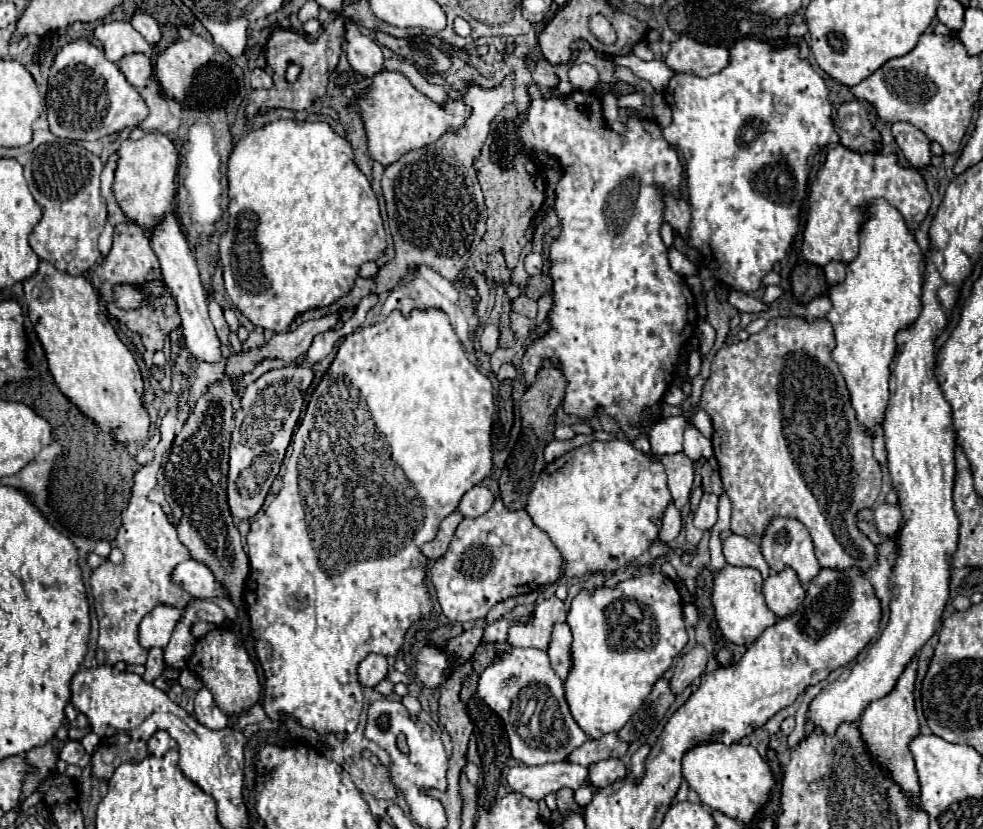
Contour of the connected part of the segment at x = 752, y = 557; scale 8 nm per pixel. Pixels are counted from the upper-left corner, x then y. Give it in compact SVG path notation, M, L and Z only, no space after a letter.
M737 534L727 536L723 542L723 554L725 554L727 564L731 566L751 566L751 568L757 568L763 578L769 576L771 568L765 562L759 546L753 544L745 536L737 536Z

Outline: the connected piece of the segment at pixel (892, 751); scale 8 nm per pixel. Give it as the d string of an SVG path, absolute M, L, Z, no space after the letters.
M915 656L907 668L903 670L903 674L899 676L895 688L879 698L873 700L861 720L859 720L859 728L863 734L863 740L869 746L869 752L875 756L875 760L887 768L893 776L893 780L903 788L903 792L907 796L913 798L913 802L919 802L919 780L917 780L917 770L915 770L915 760L913 754L909 750L911 740L915 740L915 736L919 736L919 720L917 720L917 712L915 712L915 700L913 700L913 690L915 690L915 678L917 678L917 666L919 666L919 656Z

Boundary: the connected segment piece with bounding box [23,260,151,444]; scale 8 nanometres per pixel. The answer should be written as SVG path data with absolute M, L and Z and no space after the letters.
M41 260L39 270L23 282L27 314L45 350L49 372L59 390L95 420L101 430L113 432L119 442L137 442L149 436L147 410L141 406L143 378L129 348L117 338L107 316L101 312L99 296L89 280L57 270Z

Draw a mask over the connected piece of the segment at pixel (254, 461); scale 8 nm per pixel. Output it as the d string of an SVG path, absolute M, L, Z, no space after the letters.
M291 364L281 370L263 374L259 380L245 388L241 408L235 412L235 428L231 436L227 500L233 518L249 520L261 510L271 482L275 480L283 462L293 428L301 414L303 392L309 388L311 380L313 372L309 366Z

